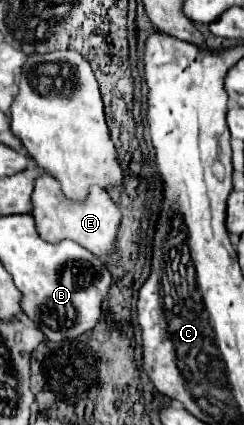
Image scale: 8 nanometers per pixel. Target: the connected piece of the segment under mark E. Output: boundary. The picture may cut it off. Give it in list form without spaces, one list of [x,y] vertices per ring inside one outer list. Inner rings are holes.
[[[40,174],[34,184],[32,216],[36,220],[36,230],[44,240],[60,242],[64,238],[70,238],[96,256],[104,256],[114,250],[120,226],[120,208],[110,200],[106,190],[102,190],[100,186],[92,186],[86,200],[74,202],[62,194],[60,184],[48,174]]]

